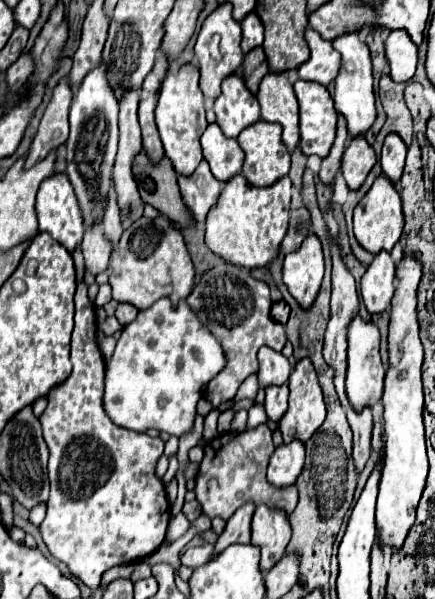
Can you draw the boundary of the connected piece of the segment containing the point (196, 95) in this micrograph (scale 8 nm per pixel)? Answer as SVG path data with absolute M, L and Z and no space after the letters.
M194 63L182 65L176 73L168 73L160 87L160 99L156 107L156 125L160 131L160 139L166 151L166 157L172 161L176 173L190 175L200 159L202 159L202 147L200 147L200 135L206 129L206 109L204 109L204 95L198 87L200 69Z

